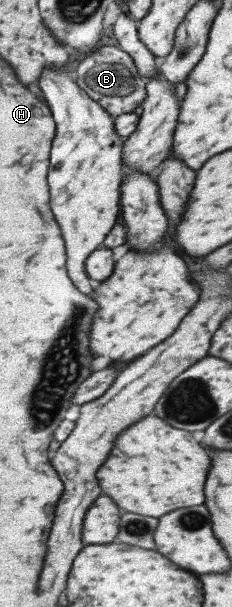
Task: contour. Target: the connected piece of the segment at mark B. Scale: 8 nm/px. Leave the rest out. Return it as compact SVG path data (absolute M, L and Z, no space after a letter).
M99 47L79 62L72 75L74 83L112 117L132 113L146 97L144 80L136 72L132 58L119 47Z

